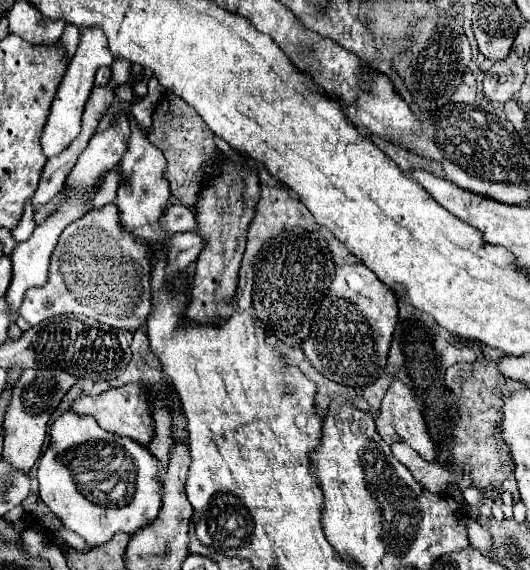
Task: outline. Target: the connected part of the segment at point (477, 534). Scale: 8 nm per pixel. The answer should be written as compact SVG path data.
M472 516L466 518L466 526L468 526L468 538L470 538L470 546L480 550L482 554L488 554L488 548L492 548L490 544L490 532L484 530Z

